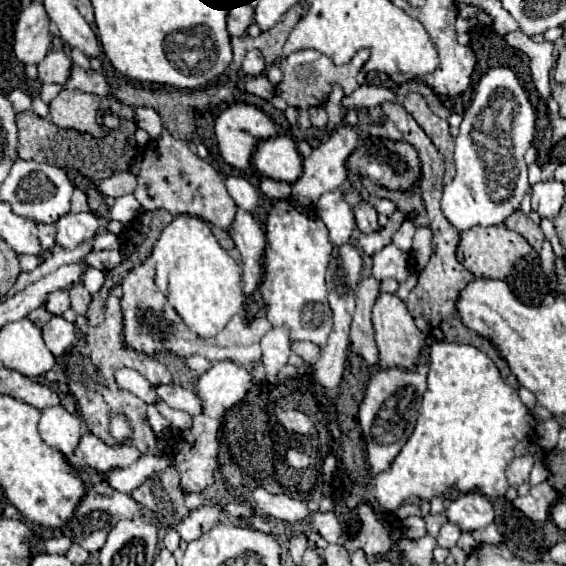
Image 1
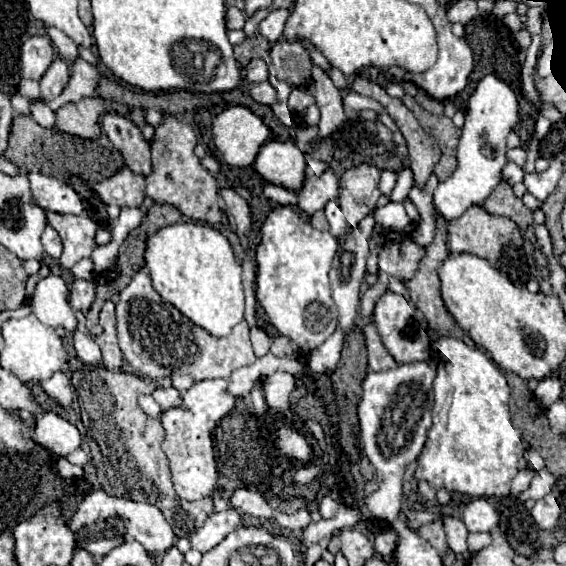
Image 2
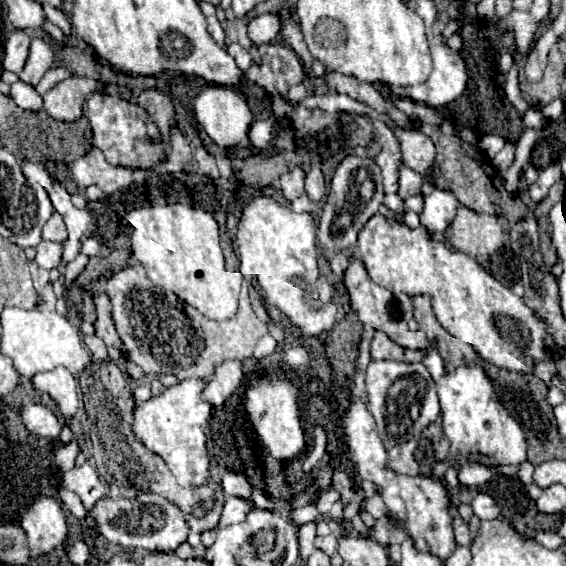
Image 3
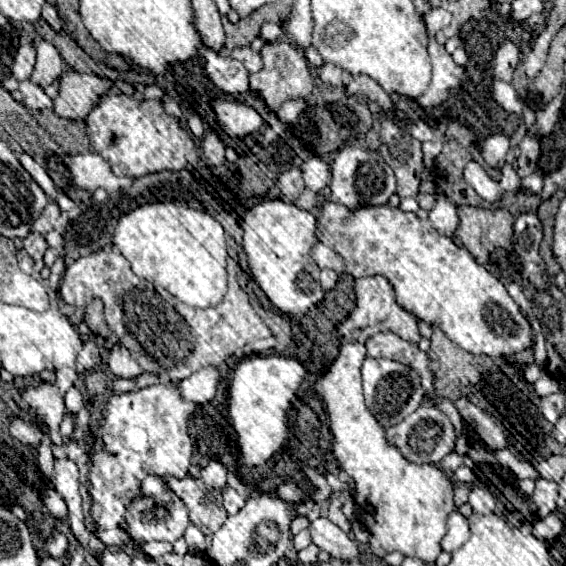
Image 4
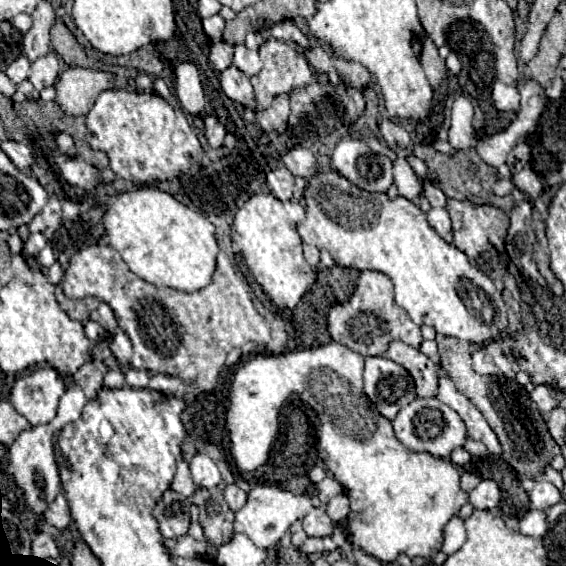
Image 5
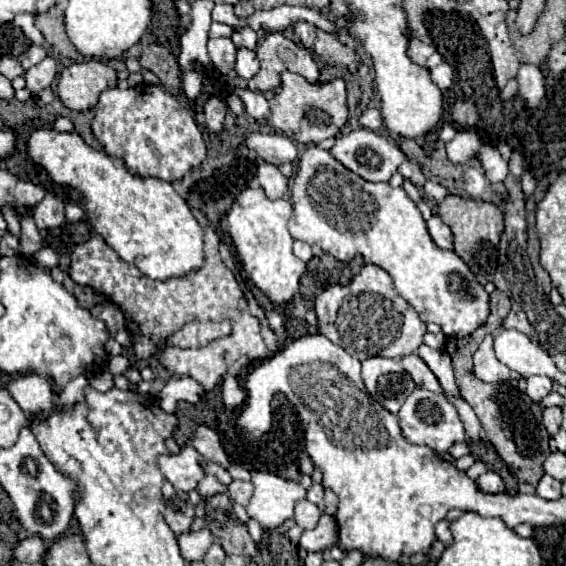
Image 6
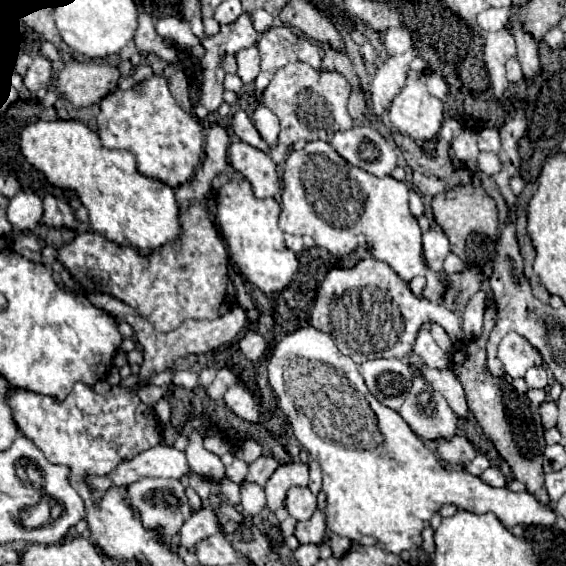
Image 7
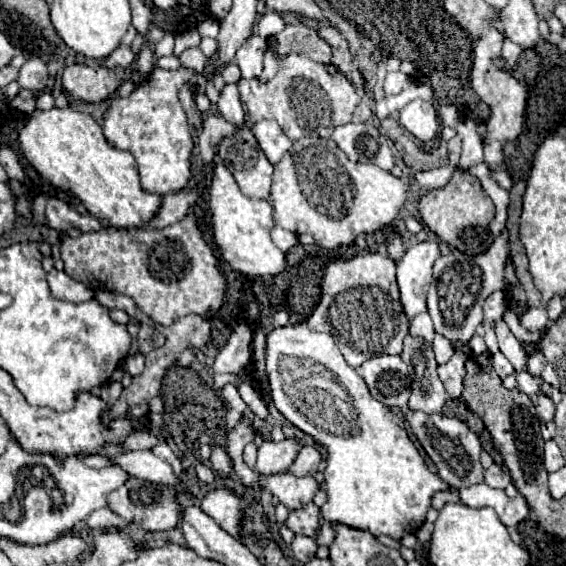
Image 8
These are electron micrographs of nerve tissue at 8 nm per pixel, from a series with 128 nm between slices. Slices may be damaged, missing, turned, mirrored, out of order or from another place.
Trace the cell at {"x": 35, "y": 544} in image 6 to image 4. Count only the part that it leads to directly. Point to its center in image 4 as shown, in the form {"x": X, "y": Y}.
{"x": 58, "y": 548}

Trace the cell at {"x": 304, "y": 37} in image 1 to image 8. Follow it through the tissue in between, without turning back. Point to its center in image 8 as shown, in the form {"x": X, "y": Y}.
{"x": 420, "y": 119}

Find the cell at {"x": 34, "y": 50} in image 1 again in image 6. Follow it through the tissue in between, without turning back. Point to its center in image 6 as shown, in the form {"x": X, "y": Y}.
{"x": 10, "y": 67}

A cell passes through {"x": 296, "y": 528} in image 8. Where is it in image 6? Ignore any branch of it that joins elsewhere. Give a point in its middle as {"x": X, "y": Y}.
{"x": 322, "y": 538}

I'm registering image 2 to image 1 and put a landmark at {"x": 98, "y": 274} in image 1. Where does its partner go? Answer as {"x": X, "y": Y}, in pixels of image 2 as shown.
{"x": 104, "y": 284}

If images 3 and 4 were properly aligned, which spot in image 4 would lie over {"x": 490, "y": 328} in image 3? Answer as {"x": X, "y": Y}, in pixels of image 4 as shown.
{"x": 499, "y": 331}

